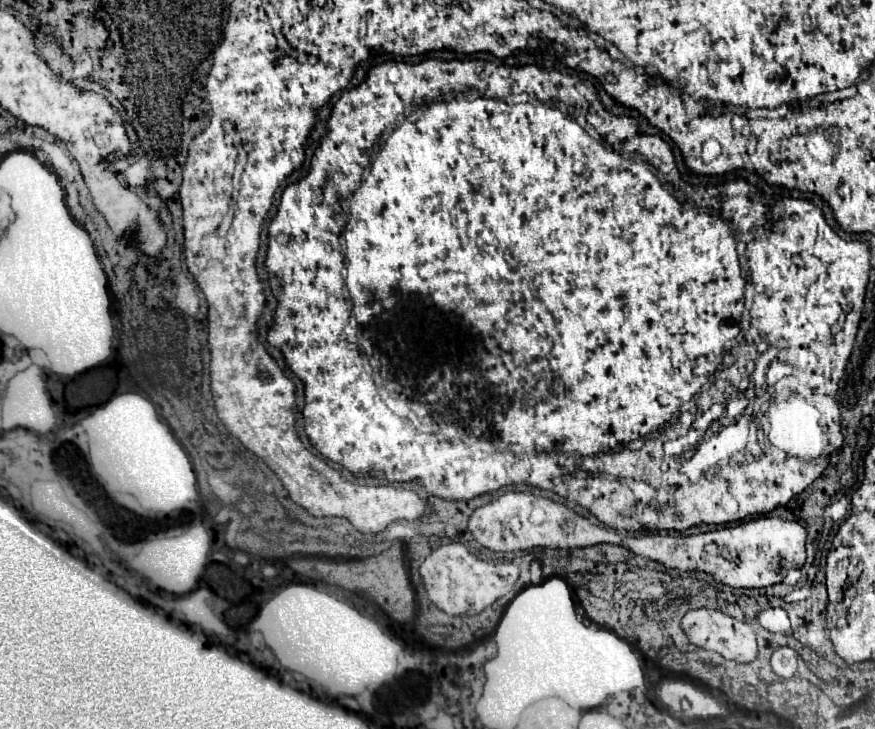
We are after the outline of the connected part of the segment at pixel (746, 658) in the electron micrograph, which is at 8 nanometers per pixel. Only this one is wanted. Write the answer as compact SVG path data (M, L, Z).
M700 608L700 610L688 610L682 618L682 628L684 634L688 636L688 640L704 650L714 650L718 654L722 654L726 660L736 660L736 662L752 662L758 654L756 648L756 636L754 630L748 622L740 622L732 616L726 616L720 610L708 610L708 608Z

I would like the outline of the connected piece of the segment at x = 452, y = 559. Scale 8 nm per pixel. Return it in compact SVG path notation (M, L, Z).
M454 542L440 546L434 550L422 564L420 564L420 576L422 584L426 588L428 598L446 614L450 616L474 616L480 614L484 608L492 606L500 596L508 594L510 588L518 580L518 566L512 562L500 562L490 564L478 560L474 554L466 550L466 546Z

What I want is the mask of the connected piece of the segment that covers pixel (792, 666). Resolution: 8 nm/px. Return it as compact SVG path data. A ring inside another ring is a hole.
M780 646L772 652L772 668L780 678L792 678L796 674L796 662L798 662L798 654L796 650L792 650L790 646Z

